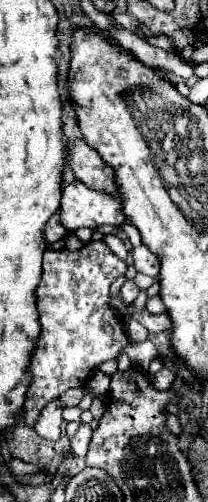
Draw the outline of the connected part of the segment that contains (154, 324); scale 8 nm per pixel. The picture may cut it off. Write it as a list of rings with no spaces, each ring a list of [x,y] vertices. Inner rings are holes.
[[[144,310],[137,312],[135,318],[141,323],[149,332],[158,333],[161,331],[170,331],[172,322],[167,313],[154,315]]]

